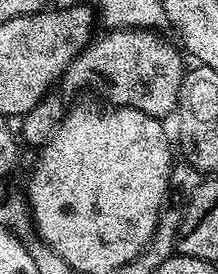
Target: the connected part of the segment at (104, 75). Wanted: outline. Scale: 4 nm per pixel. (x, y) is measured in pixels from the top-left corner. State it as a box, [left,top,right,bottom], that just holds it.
[63,29,186,120]

